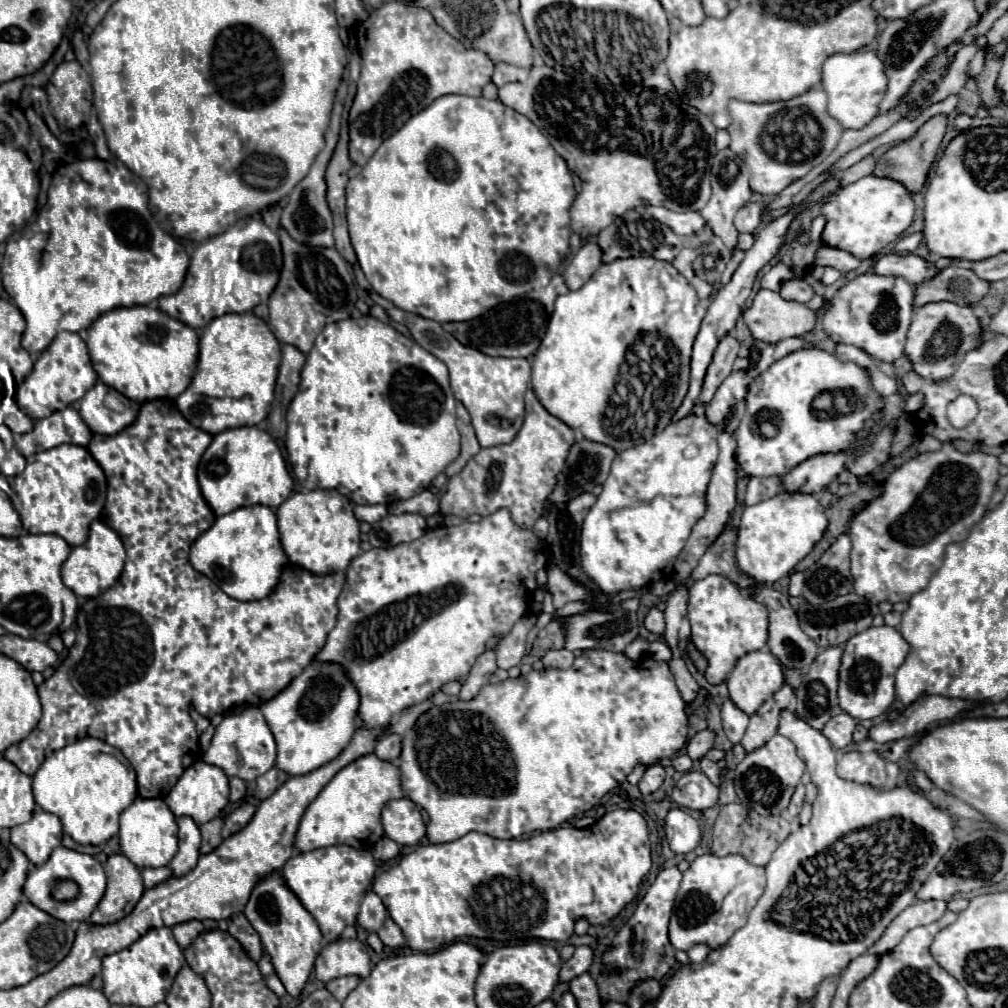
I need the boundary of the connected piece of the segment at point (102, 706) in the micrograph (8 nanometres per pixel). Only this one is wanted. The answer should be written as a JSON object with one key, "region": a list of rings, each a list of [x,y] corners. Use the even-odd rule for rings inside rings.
{"region":[[[173,400],[145,402],[135,424],[121,434],[95,434],[91,438],[87,448],[101,464],[109,484],[101,520],[105,520],[125,544],[125,570],[111,588],[97,598],[85,600],[81,606],[75,628],[77,640],[65,660],[69,678],[63,676],[63,668],[59,668],[37,688],[43,706],[39,726],[3,754],[27,776],[37,772],[45,754],[75,742],[75,738],[95,736],[117,746],[131,762],[141,798],[163,798],[185,768],[199,760],[201,750],[197,748],[197,740],[210,726],[210,720],[204,716],[213,718],[215,714],[231,712],[239,706],[261,706],[271,700],[271,696],[277,696],[277,692],[285,690],[289,682],[311,664],[315,654],[325,646],[327,634],[335,628],[337,596],[345,582],[343,572],[317,576],[301,566],[287,564],[271,596],[257,602],[237,602],[189,564],[189,542],[215,522],[215,514],[205,502],[197,482],[197,464],[211,444],[211,438],[207,432],[193,428],[181,416]]]}

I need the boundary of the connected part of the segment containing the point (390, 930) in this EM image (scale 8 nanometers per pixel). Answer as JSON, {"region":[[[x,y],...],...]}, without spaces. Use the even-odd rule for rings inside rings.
{"region":[[[391,918],[385,920],[383,928],[381,928],[377,934],[379,934],[381,942],[383,942],[385,946],[389,946],[389,948],[399,948],[399,946],[405,944],[405,936],[403,936],[401,928],[397,928],[397,924],[395,924]]]}

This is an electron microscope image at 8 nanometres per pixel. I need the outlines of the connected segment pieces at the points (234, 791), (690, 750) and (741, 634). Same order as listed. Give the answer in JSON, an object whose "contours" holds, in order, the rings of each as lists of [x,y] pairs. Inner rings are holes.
{"contours":[[[[229,778],[229,786],[231,786],[231,802],[239,802],[245,798],[247,794],[247,782],[241,778]]],[[[701,730],[697,732],[689,744],[687,744],[687,754],[693,758],[693,760],[699,760],[701,756],[705,756],[711,748],[715,746],[715,732],[713,730]]],[[[707,576],[697,580],[689,588],[689,622],[691,622],[691,640],[697,650],[707,656],[709,668],[705,672],[711,684],[719,684],[733,670],[737,658],[747,652],[765,648],[767,642],[767,612],[765,606],[745,596],[729,578],[725,576]]]]}

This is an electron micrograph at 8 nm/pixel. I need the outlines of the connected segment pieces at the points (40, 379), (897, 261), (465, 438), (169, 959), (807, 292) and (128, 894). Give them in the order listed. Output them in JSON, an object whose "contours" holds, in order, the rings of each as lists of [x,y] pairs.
{"contours":[[[[59,332],[45,352],[37,358],[31,374],[17,386],[15,400],[19,408],[31,418],[47,418],[57,410],[65,410],[97,382],[97,374],[91,366],[87,344],[75,332]]],[[[887,254],[881,256],[873,268],[871,274],[883,274],[883,276],[903,276],[909,280],[909,284],[919,284],[933,276],[937,268],[931,266],[931,262],[925,262],[919,256],[899,256],[899,254]]],[[[457,402],[457,430],[459,430],[459,434],[461,434],[461,452],[459,452],[459,456],[455,458],[455,462],[451,462],[451,464],[445,468],[445,474],[447,474],[449,478],[451,478],[453,474],[457,474],[457,472],[467,464],[467,460],[473,458],[473,456],[481,450],[481,446],[479,446],[479,442],[477,442],[477,438],[475,438],[473,426],[471,426],[471,422],[469,422],[469,412],[465,410],[465,406],[463,406],[461,402]]],[[[153,928],[129,948],[103,958],[103,994],[119,1006],[155,1006],[165,1000],[173,978],[185,964],[185,954],[177,946],[169,928]]],[[[793,278],[793,280],[787,280],[783,286],[781,286],[781,298],[785,300],[797,300],[797,302],[803,302],[807,304],[815,292],[813,288],[803,280],[803,278]]],[[[113,854],[107,858],[105,874],[107,890],[93,914],[89,916],[89,924],[105,926],[123,920],[131,914],[145,892],[139,868],[131,864],[123,854]]]]}

